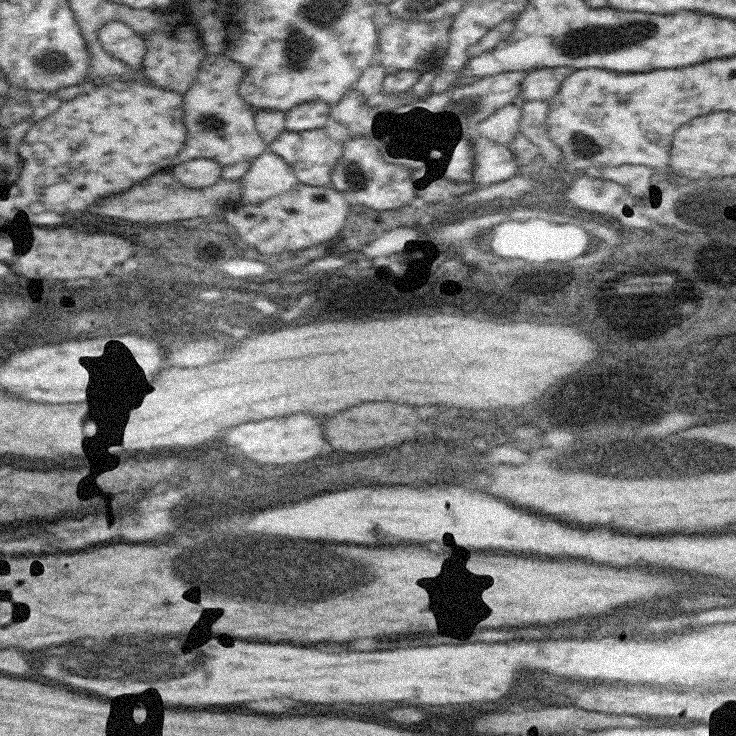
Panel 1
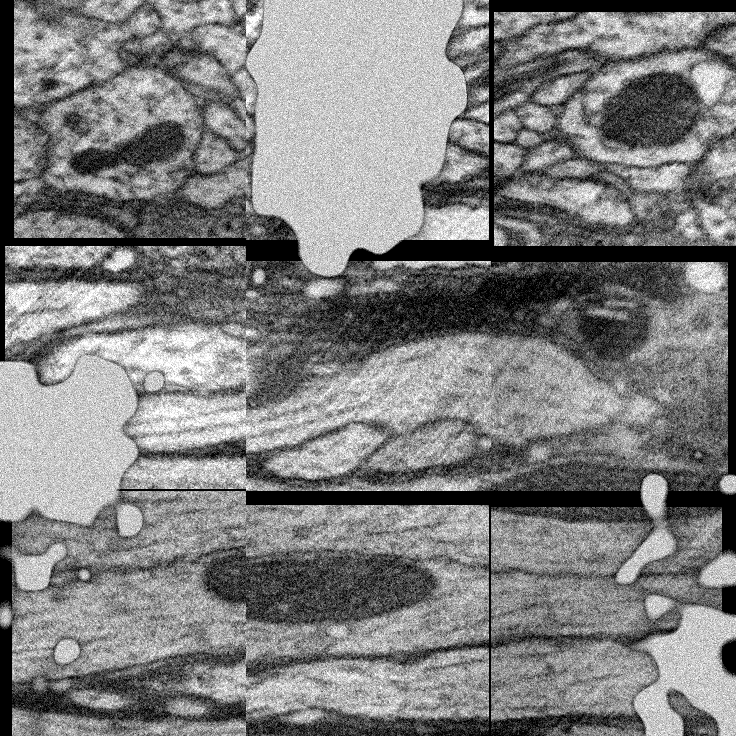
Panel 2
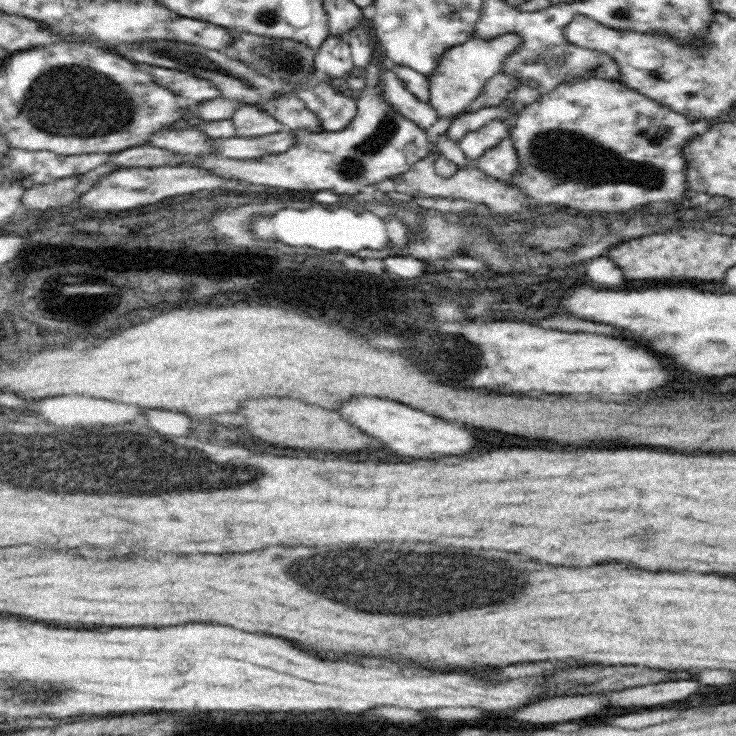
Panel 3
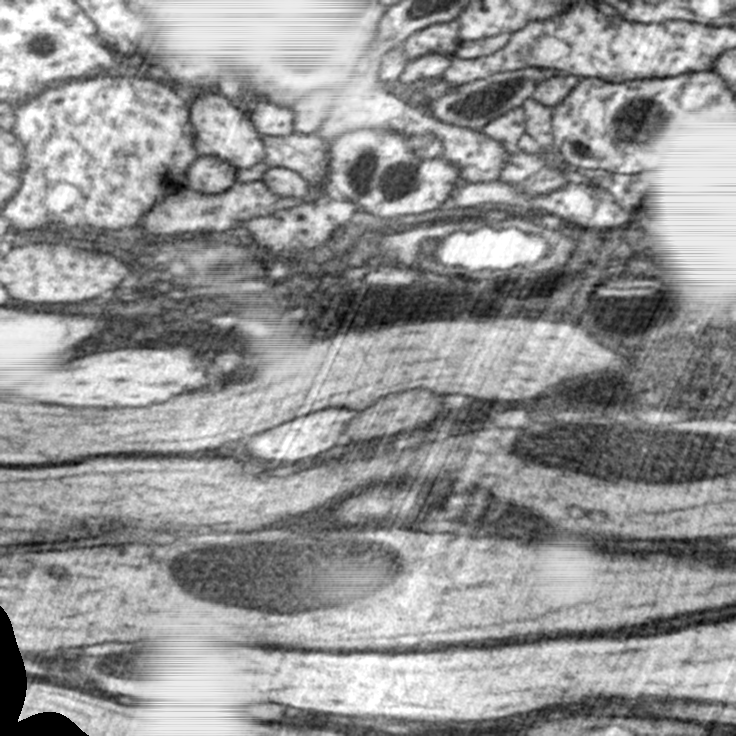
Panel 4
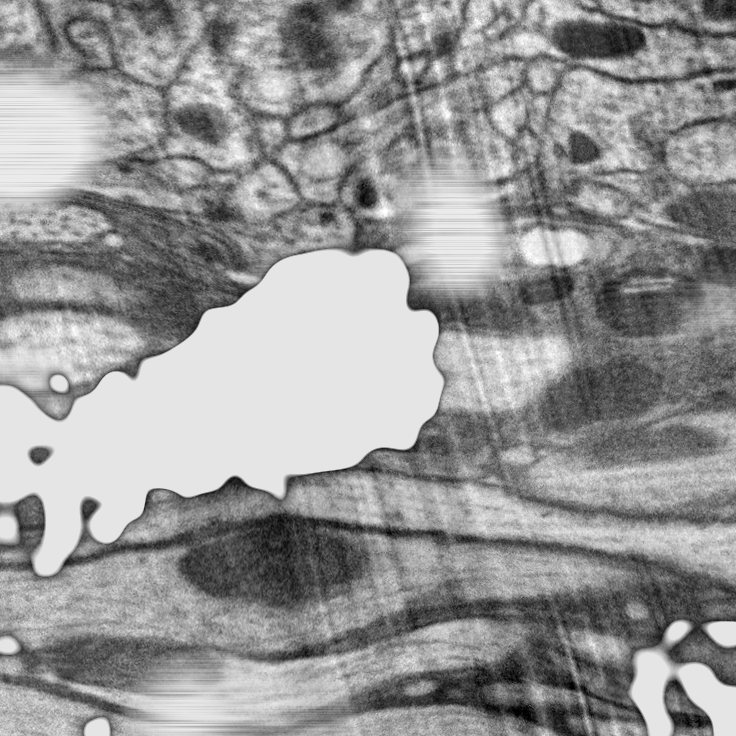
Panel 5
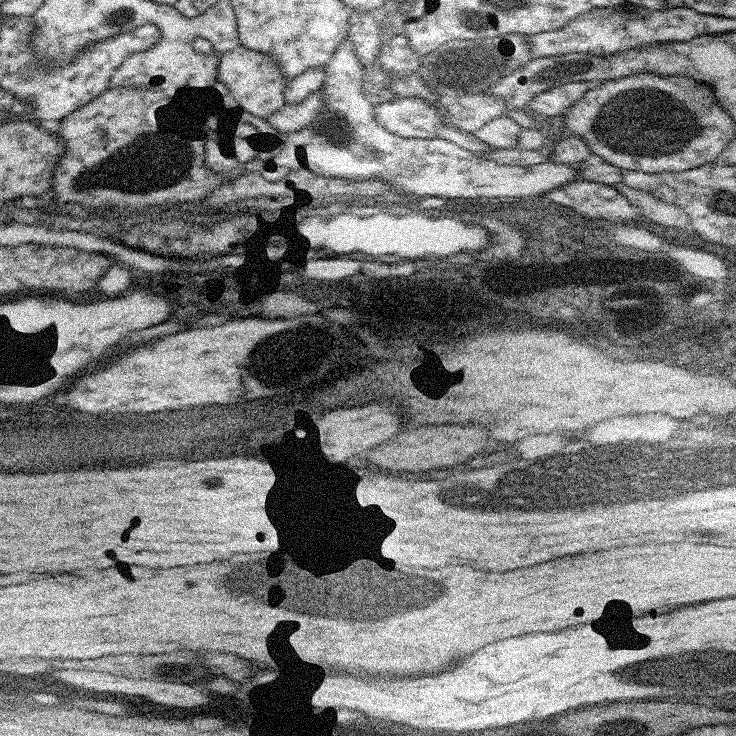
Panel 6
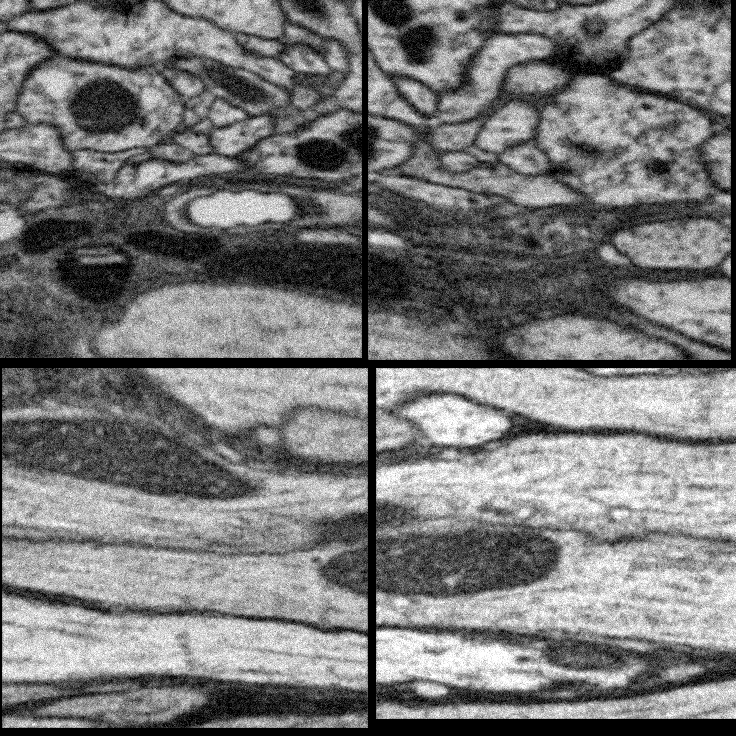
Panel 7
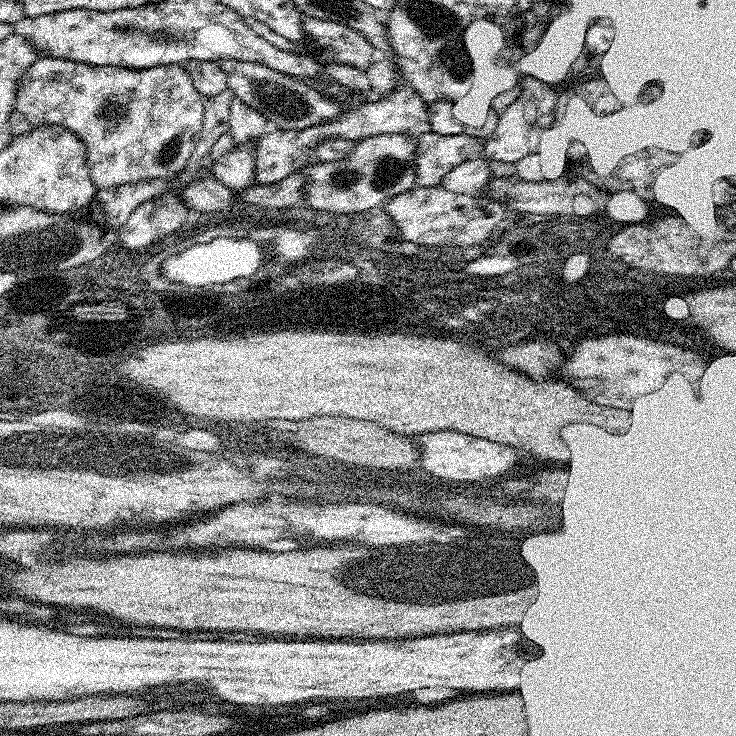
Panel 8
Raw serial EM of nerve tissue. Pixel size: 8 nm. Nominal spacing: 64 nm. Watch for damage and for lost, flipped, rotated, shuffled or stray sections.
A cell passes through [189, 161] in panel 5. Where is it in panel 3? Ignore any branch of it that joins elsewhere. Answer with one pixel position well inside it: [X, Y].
[500, 162]

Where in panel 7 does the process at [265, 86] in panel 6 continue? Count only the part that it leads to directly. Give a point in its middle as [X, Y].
[503, 51]

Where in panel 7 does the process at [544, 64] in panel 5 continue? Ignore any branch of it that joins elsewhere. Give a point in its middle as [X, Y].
[190, 85]

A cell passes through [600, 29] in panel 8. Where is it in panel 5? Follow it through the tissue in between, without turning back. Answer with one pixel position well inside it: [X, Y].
[85, 35]

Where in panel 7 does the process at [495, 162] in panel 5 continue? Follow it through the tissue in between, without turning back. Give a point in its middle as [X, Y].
[200, 144]

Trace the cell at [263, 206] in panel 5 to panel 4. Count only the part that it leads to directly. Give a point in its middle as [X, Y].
[283, 182]

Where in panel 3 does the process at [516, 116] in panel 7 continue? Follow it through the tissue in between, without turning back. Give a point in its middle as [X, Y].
[472, 146]

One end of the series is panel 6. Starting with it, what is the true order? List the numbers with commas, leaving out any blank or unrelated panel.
6, 3, 2, 7, 4, 8, 1, 5

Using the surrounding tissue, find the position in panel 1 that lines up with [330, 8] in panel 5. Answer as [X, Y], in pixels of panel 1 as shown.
[323, 14]

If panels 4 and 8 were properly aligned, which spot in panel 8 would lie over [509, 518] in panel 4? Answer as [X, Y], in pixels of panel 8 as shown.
[213, 533]

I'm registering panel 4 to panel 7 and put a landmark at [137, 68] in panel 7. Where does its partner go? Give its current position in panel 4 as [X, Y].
[607, 79]

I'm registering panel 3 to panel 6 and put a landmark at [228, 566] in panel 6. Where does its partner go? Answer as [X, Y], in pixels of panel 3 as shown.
[503, 569]

